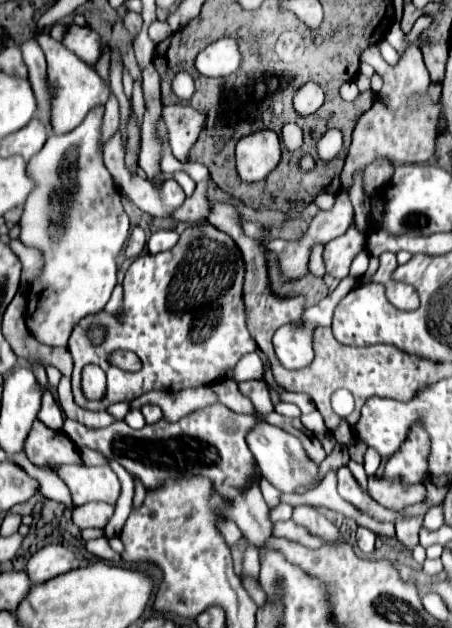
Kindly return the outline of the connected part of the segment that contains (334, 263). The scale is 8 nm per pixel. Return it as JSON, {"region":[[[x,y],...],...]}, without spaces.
{"region":[[[352,222],[348,232],[330,240],[326,246],[324,246],[324,252],[322,252],[322,258],[324,258],[324,264],[326,264],[326,272],[338,280],[346,278],[348,276],[348,268],[354,260],[354,256],[366,248],[366,238],[368,234],[362,234],[356,224]]]}

